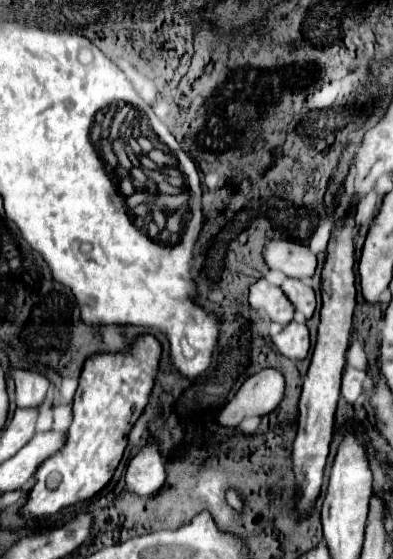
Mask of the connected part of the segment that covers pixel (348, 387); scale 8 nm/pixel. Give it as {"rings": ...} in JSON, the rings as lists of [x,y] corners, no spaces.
{"rings":[[[345,367],[343,371],[343,383],[341,383],[341,393],[345,397],[347,403],[355,403],[357,397],[363,391],[363,381],[365,381],[367,373],[353,369],[353,367]]]}

